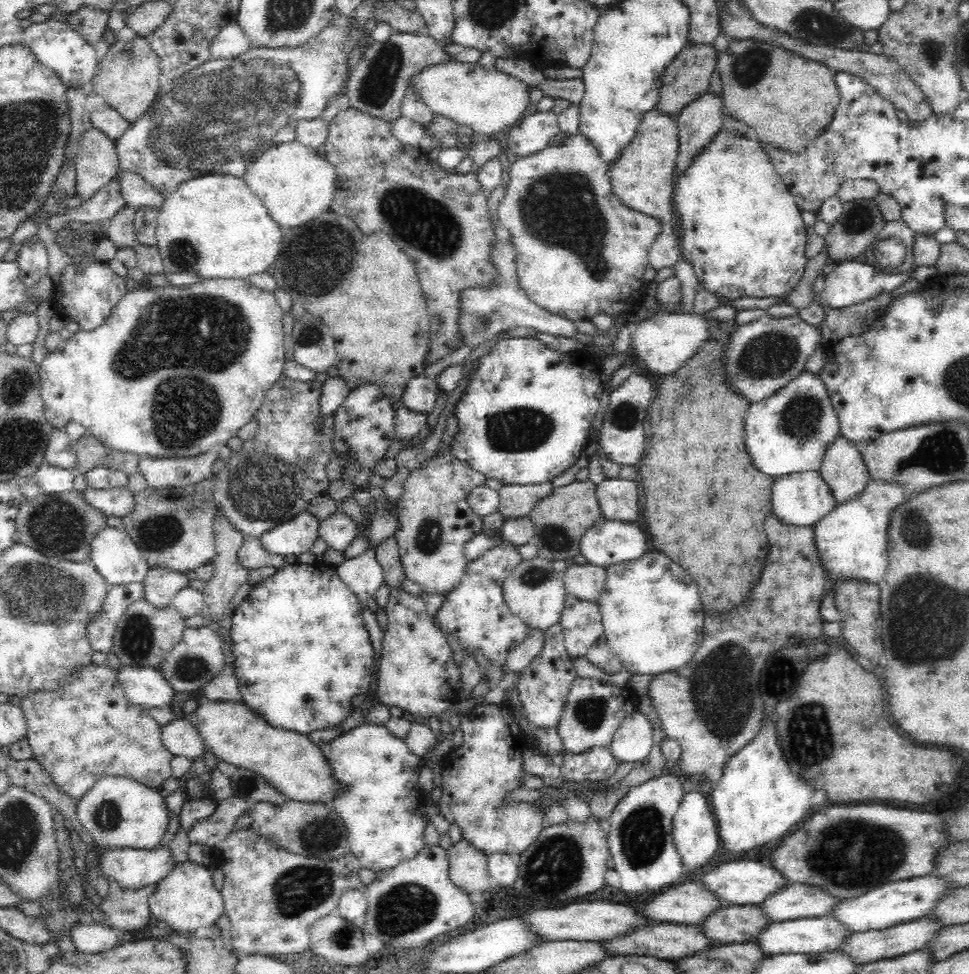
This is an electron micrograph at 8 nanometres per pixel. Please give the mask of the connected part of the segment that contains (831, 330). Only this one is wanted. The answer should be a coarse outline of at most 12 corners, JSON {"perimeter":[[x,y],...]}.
{"perimeter":[[881,292],[845,308],[824,306],[821,344],[860,336],[893,302]]}

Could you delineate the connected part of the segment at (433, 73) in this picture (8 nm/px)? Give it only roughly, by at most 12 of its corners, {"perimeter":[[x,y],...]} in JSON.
{"perimeter":[[444,61],[408,80],[432,113],[494,134],[528,112],[530,86]]}

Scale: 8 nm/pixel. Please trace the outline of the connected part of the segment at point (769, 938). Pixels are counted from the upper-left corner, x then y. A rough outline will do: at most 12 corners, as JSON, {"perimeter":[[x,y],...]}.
{"perimeter":[[828,914],[771,921],[754,940],[763,956],[839,950],[852,936]]}

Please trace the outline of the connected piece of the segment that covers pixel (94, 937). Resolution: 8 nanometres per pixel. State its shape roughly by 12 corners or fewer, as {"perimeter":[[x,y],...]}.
{"perimeter":[[101,922],[74,926],[78,952],[99,953],[120,945],[121,935]]}

